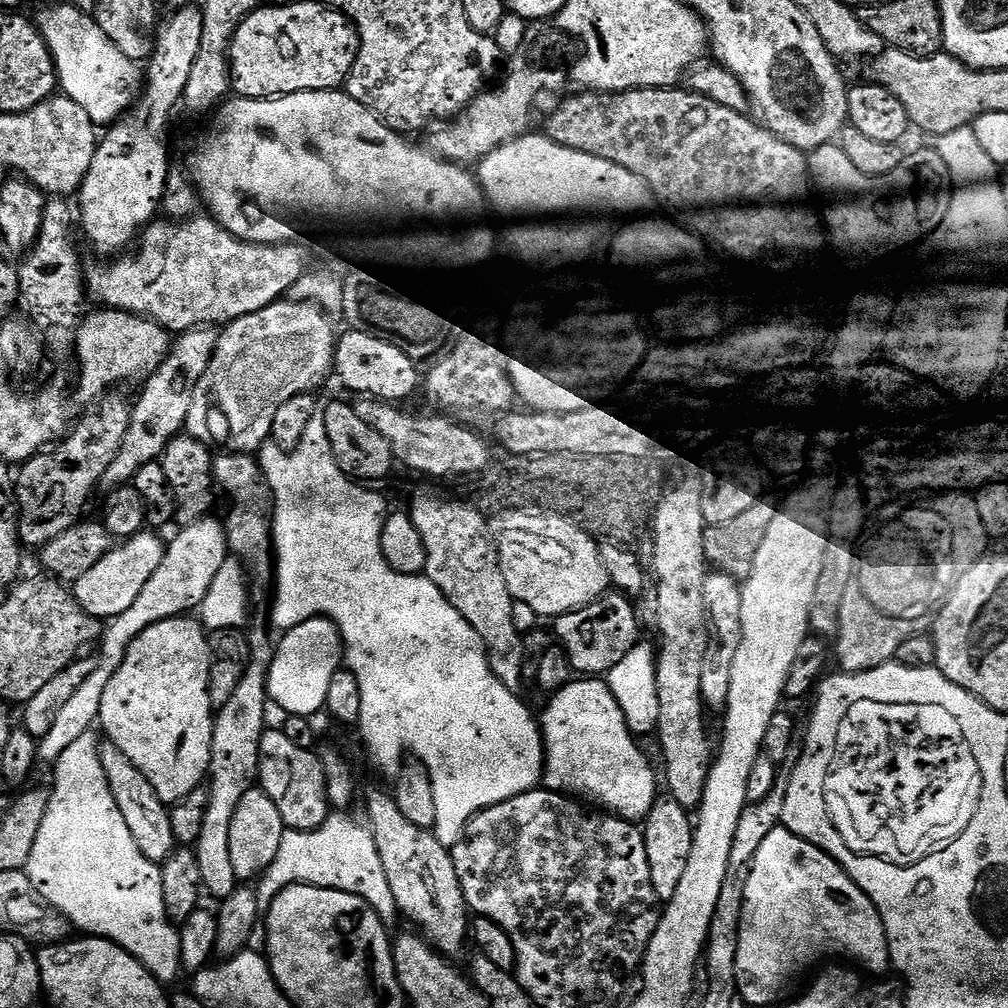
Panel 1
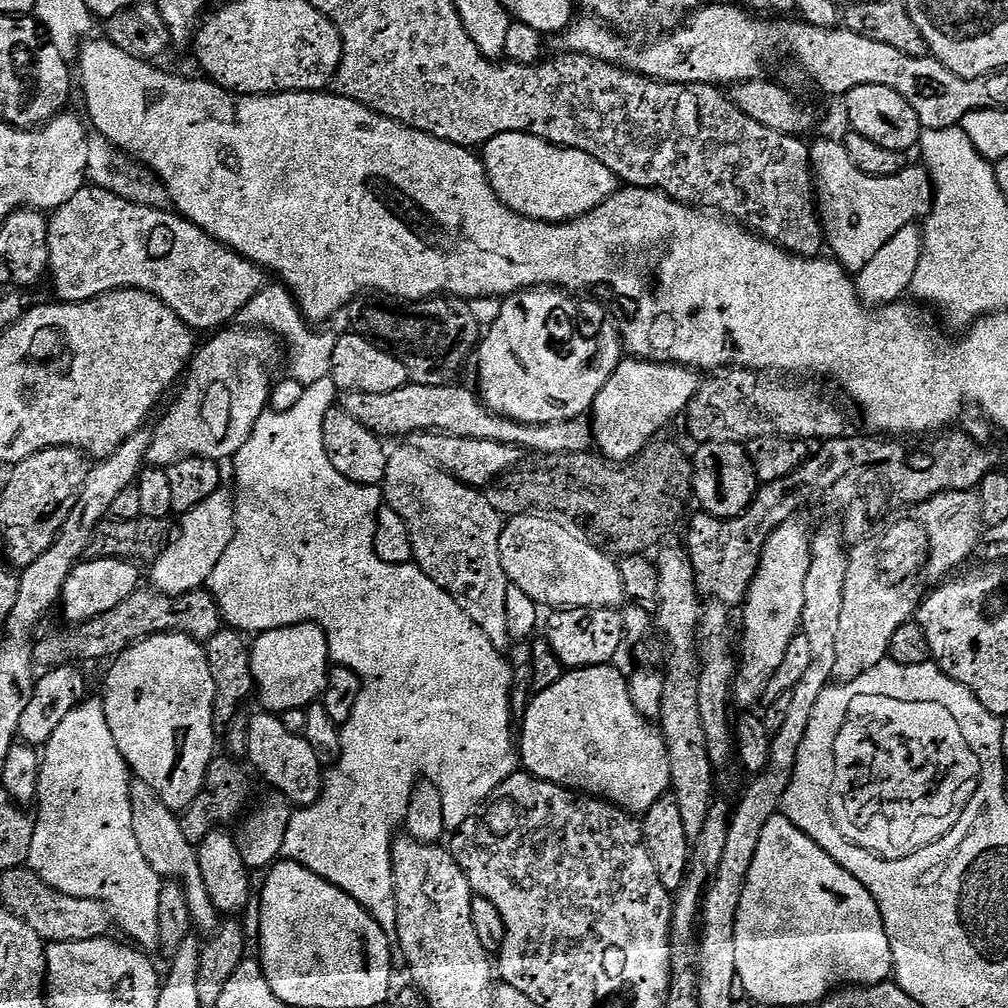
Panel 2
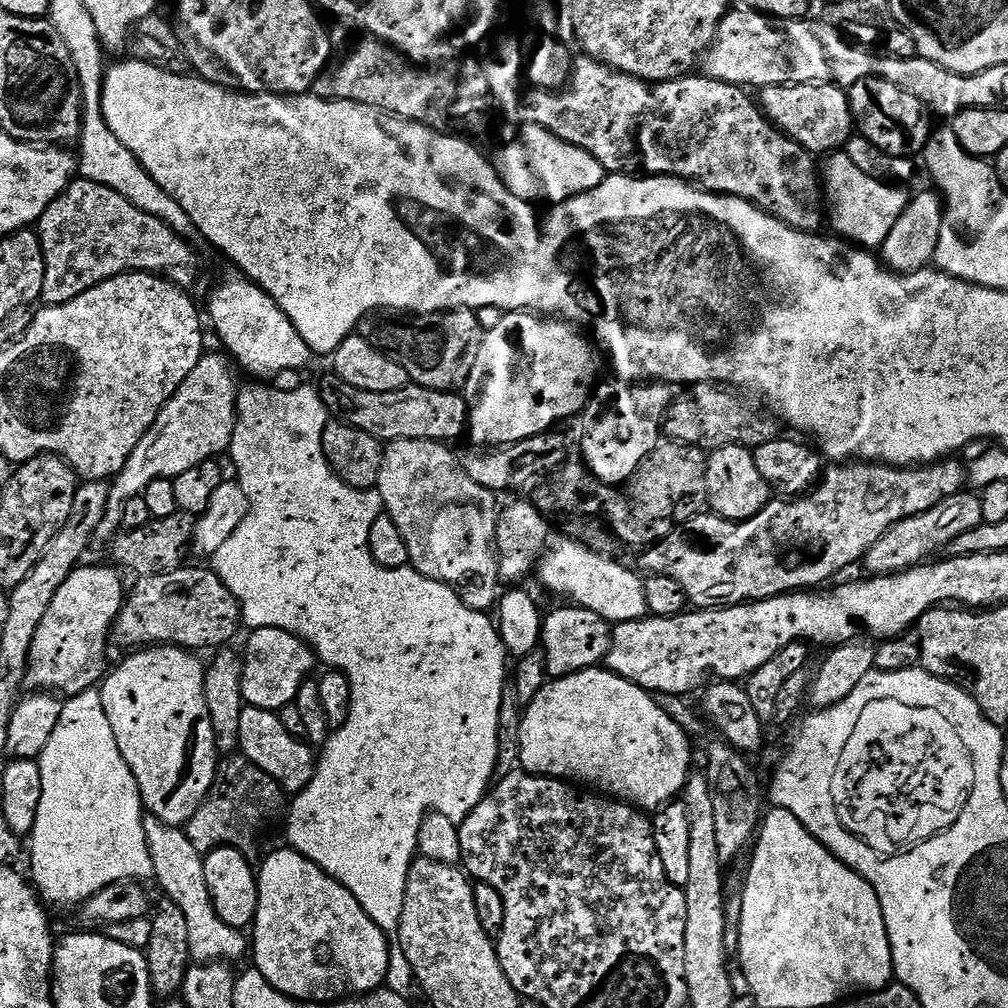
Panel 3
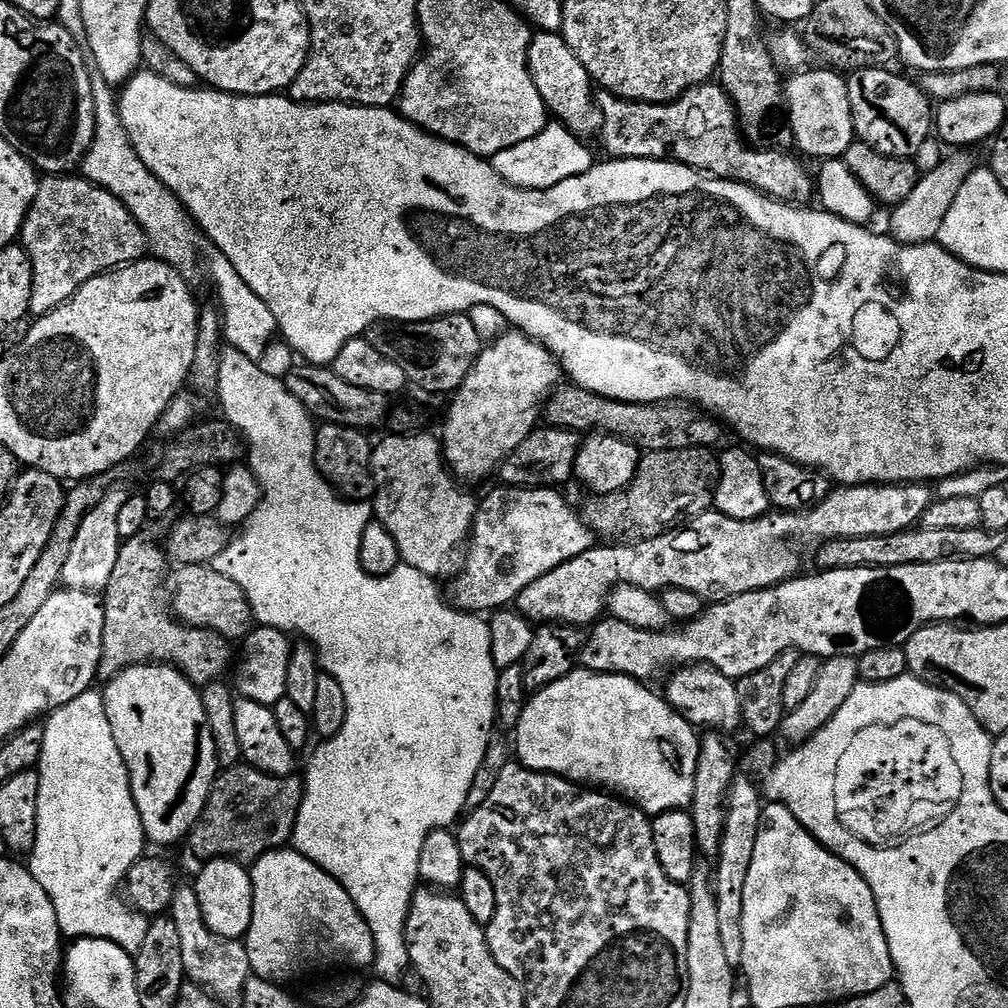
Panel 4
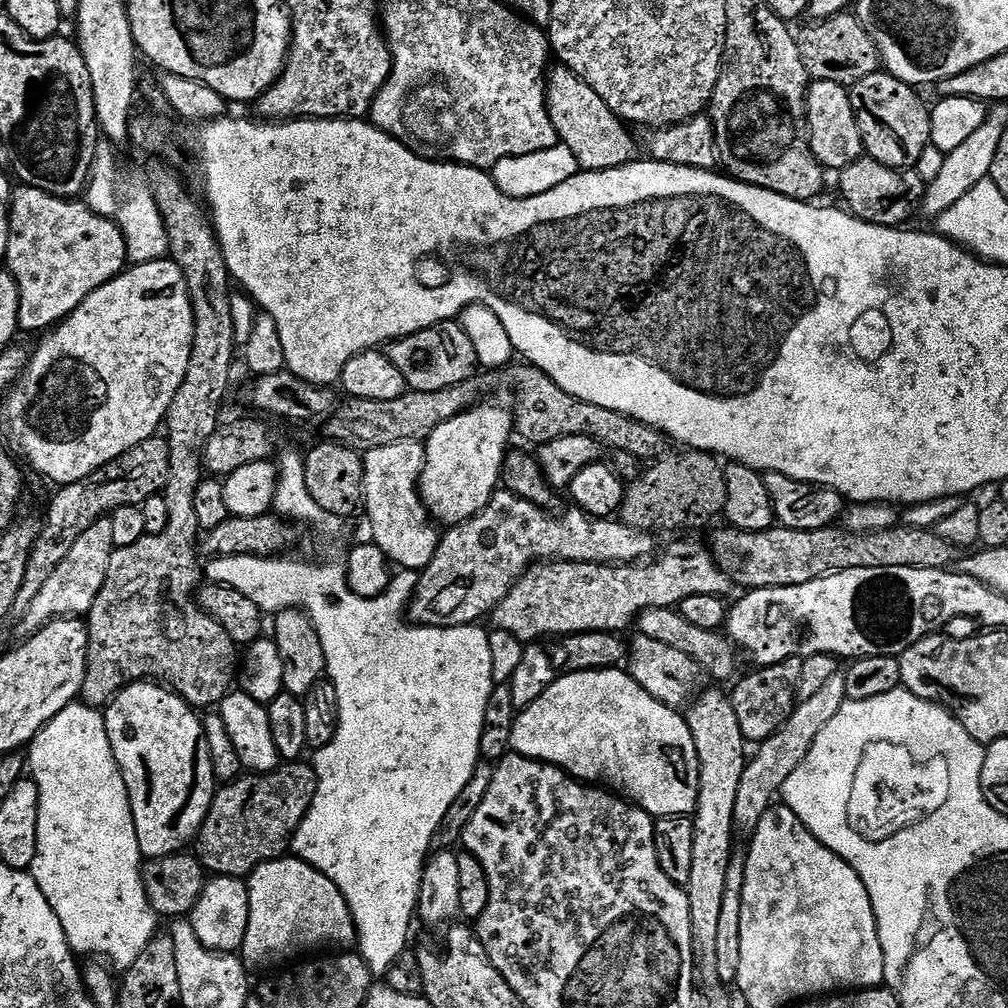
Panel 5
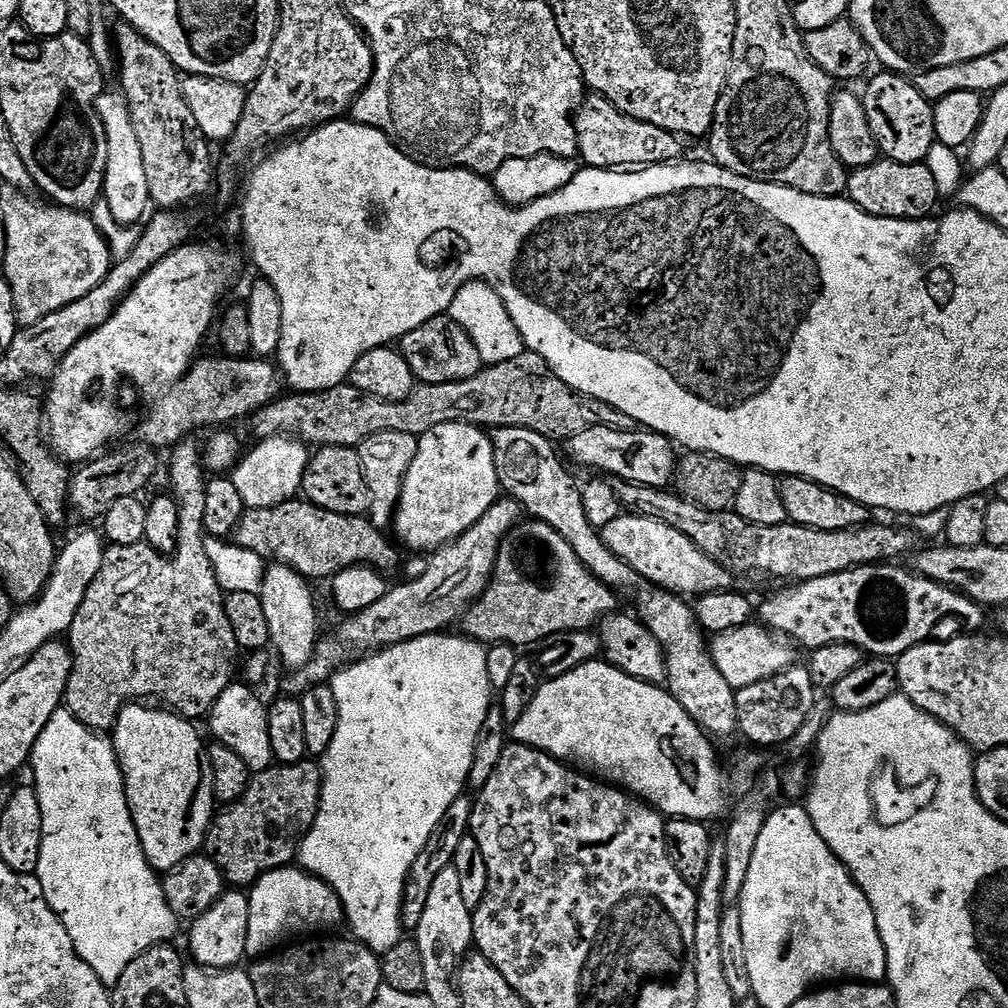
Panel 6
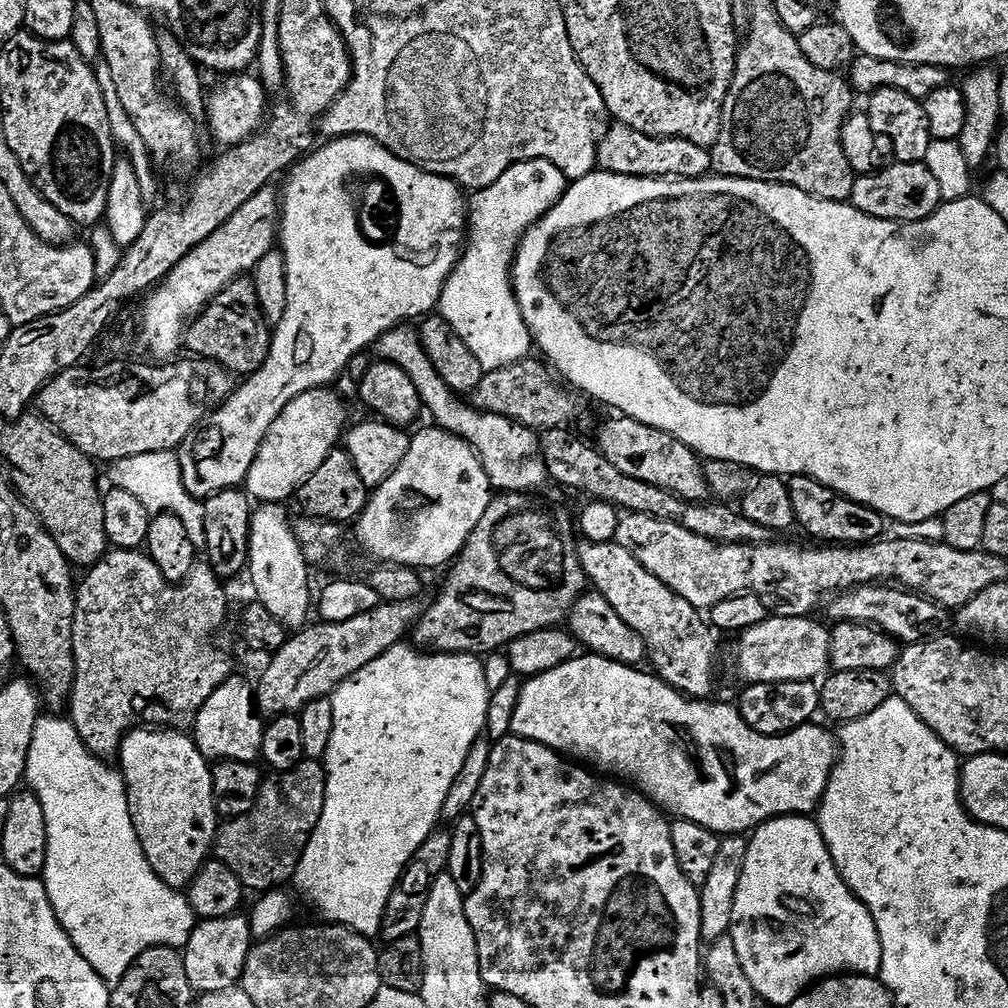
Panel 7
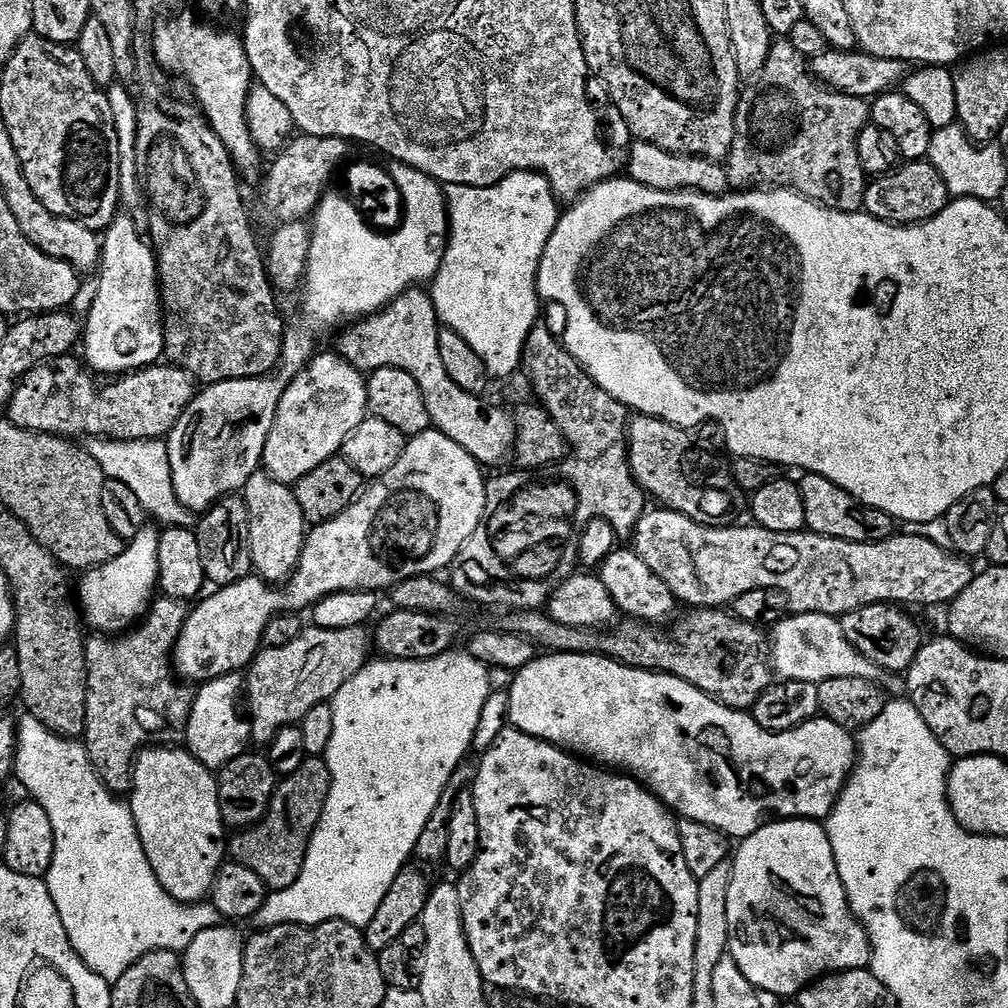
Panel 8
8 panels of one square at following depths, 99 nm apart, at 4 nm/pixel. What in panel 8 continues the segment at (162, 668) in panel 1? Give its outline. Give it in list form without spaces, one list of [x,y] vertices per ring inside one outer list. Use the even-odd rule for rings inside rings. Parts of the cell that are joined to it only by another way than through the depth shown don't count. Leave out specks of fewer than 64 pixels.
[[[153,746],[145,748],[139,756],[136,757],[135,765],[132,769],[132,787],[130,789],[130,807],[132,809],[132,817],[136,823],[136,833],[142,842],[142,850],[146,854],[146,858],[150,862],[150,866],[154,870],[154,874],[158,878],[158,882],[162,882],[162,886],[173,896],[174,899],[180,901],[181,904],[194,904],[203,901],[205,897],[212,891],[212,883],[218,874],[218,870],[226,863],[226,836],[224,840],[224,832],[226,833],[226,825],[222,814],[220,813],[220,799],[218,798],[218,790],[220,789],[217,777],[214,775],[213,769],[202,766],[202,762],[198,762],[192,757],[192,753],[180,746]]]

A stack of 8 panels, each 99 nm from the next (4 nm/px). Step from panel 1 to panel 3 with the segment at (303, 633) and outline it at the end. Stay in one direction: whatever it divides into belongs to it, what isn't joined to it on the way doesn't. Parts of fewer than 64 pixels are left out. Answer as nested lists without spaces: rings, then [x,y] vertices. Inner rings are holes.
[[[257,627],[248,636],[242,647],[244,669],[240,685],[244,704],[250,708],[261,708],[267,712],[279,713],[281,708],[293,703],[304,680],[313,675],[314,653],[305,640],[277,628]]]

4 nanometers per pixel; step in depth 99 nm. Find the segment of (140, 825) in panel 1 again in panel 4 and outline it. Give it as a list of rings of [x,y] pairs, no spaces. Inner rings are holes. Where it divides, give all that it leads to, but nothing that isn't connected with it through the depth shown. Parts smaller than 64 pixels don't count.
[[[177,887],[176,897],[172,899],[170,915],[174,926],[178,926],[178,935],[182,938],[182,966],[185,977],[200,988],[207,988],[221,1005],[235,1005],[244,994],[252,976],[252,967],[244,940],[231,940],[214,934],[202,918],[202,906],[198,906],[198,894],[195,887]]]

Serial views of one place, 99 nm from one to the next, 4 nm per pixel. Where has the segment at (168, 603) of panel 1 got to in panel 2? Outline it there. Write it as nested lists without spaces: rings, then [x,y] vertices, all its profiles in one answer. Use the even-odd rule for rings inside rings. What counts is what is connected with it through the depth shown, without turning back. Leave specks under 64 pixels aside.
[[[221,490],[210,494],[206,502],[198,502],[194,510],[183,513],[180,524],[180,533],[175,533],[174,539],[168,547],[156,557],[152,568],[151,587],[155,591],[166,594],[167,596],[181,596],[187,592],[199,592],[207,585],[208,580],[214,574],[214,566],[218,566],[218,561],[222,559],[222,554],[226,554],[226,546],[236,533],[236,497],[231,491]]]

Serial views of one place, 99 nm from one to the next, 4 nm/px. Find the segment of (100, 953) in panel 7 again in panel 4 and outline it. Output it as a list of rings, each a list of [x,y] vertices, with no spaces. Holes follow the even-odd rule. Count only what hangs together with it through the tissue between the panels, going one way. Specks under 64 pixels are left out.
[[[103,691],[78,694],[74,702],[66,702],[66,706],[47,717],[43,730],[42,758],[38,765],[38,838],[30,854],[32,861],[27,861],[26,867],[38,886],[46,890],[65,937],[109,940],[122,946],[122,950],[138,953],[142,942],[146,942],[150,920],[122,898],[121,893],[120,896],[116,893],[115,884],[123,885],[129,870],[145,855],[146,837],[132,797],[128,767],[118,750],[118,742],[114,742],[110,718],[106,715]],[[100,842],[104,842],[105,848],[98,848]],[[83,878],[88,884],[80,884]]]

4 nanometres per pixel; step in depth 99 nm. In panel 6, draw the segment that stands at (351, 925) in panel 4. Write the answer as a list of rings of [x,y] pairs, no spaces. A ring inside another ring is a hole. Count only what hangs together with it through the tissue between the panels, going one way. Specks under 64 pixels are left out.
[[[299,866],[270,870],[261,880],[251,885],[247,897],[250,906],[250,922],[246,934],[246,953],[252,958],[263,958],[293,938],[308,938],[311,937],[308,936],[311,932],[324,932],[327,928],[336,928],[345,919],[344,907],[340,904],[336,891],[325,880],[319,880],[311,872],[306,872]]]

